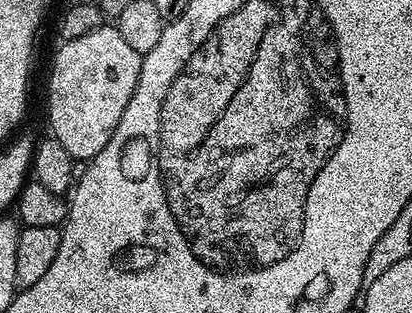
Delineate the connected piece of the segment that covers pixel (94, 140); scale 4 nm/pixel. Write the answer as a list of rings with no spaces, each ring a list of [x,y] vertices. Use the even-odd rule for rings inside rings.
[[[109,23],[87,35],[79,35],[79,39],[71,39],[69,49],[58,48],[54,53],[53,70],[49,73],[49,125],[53,128],[50,130],[74,162],[90,162],[107,147],[111,135],[115,135],[115,127],[119,127],[119,119],[123,119],[123,111],[127,111],[127,103],[131,103],[131,95],[139,83],[142,54],[127,44]]]

